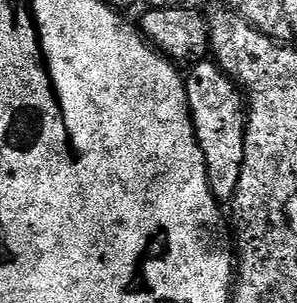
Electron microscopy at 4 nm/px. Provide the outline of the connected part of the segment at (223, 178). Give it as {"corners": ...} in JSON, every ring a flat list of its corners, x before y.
{"corners":[[204,60,201,62,194,63,190,67,191,71,186,71,185,81,187,84,187,103,189,104,189,108,191,109,191,119,193,120,193,124,195,125,195,135,197,136,197,140,199,141,199,147,201,148,201,152,205,156,205,164,207,165,207,175,209,176,209,188,213,192,213,196,215,197,215,201,220,204,230,203,231,198,237,192,237,180,241,180,241,168,243,167,243,161,245,160,245,136,247,135,247,112,245,109,245,98,241,93,238,85,230,76,220,68,218,62,214,60]]}

